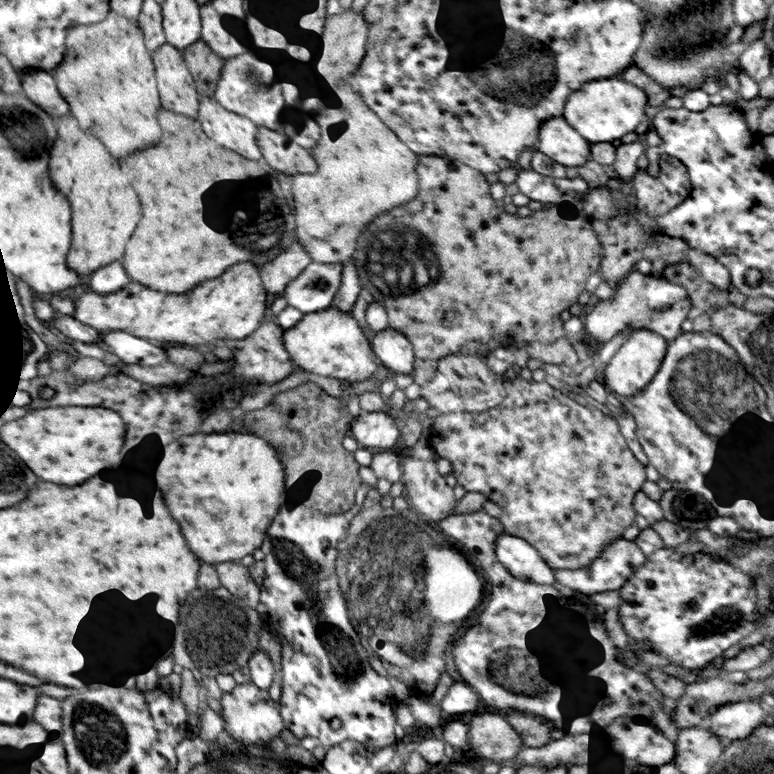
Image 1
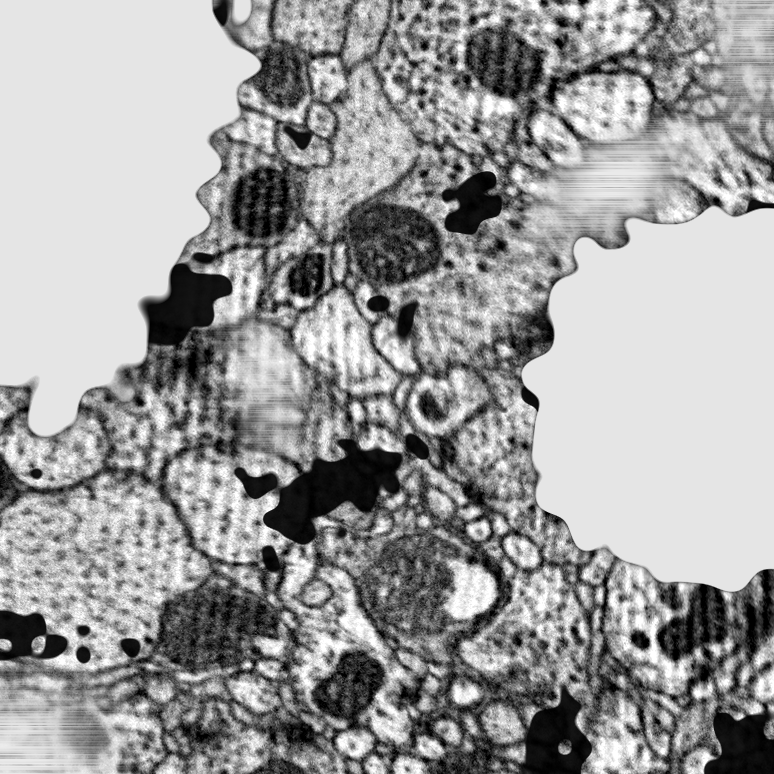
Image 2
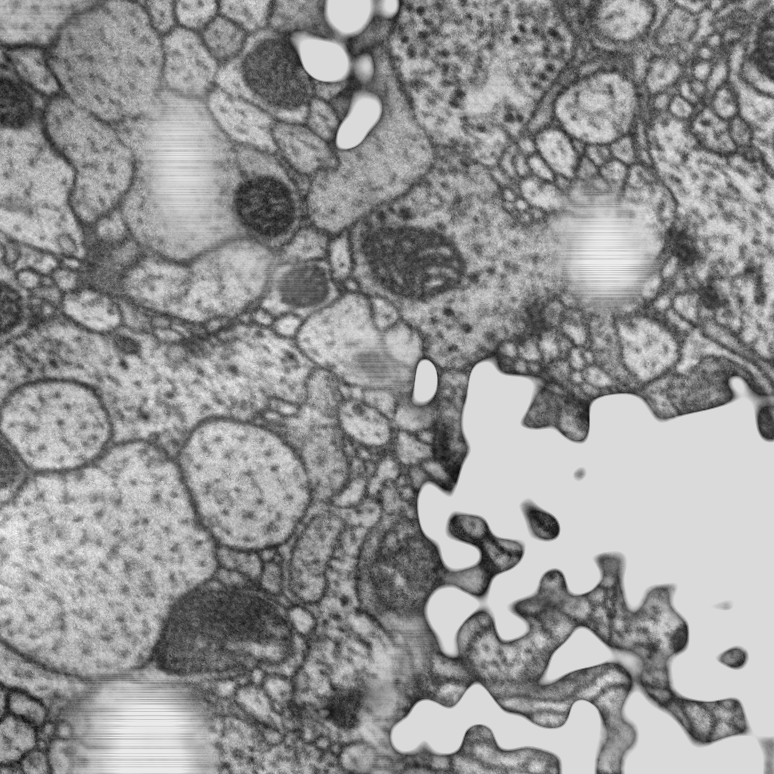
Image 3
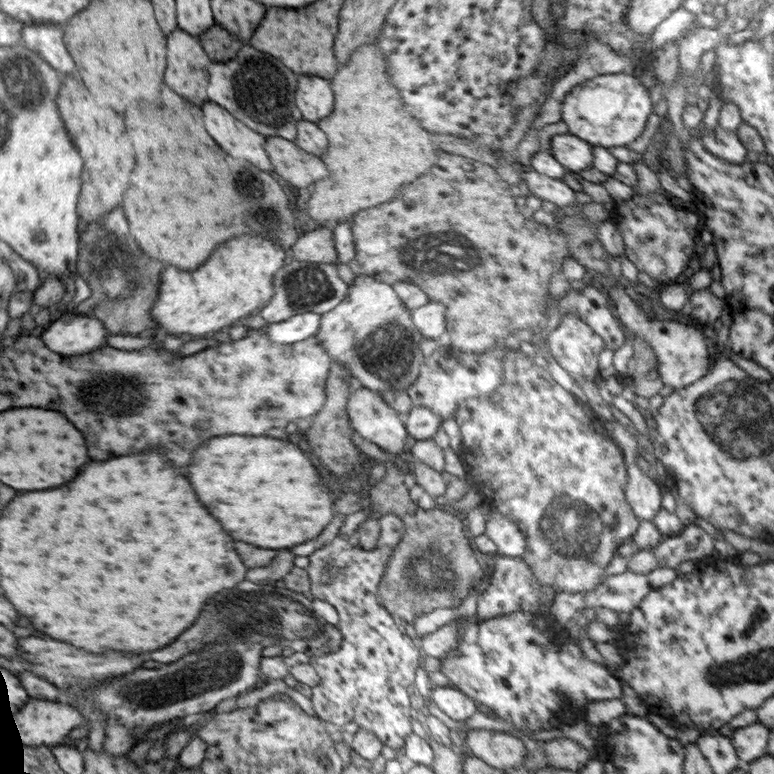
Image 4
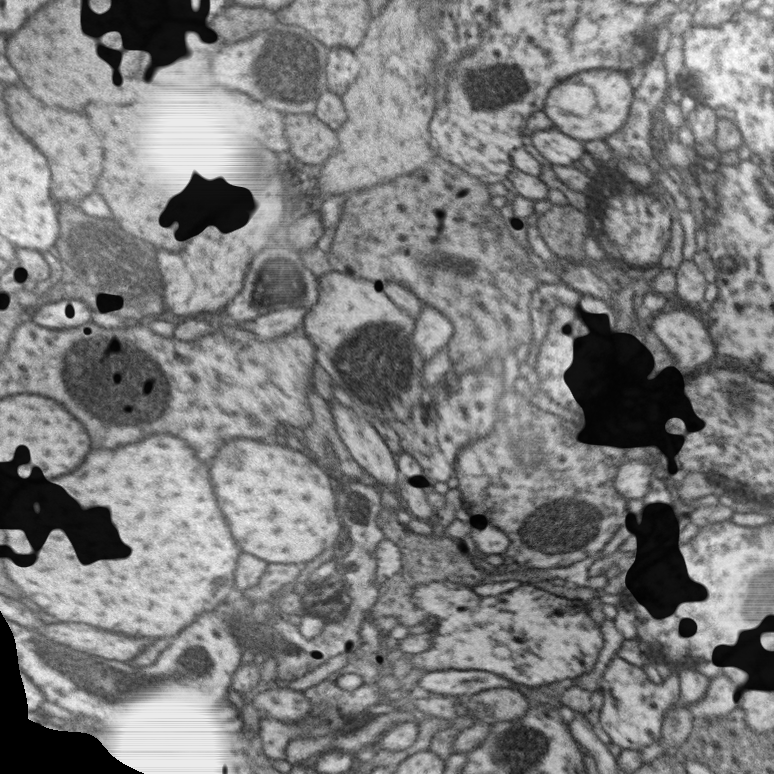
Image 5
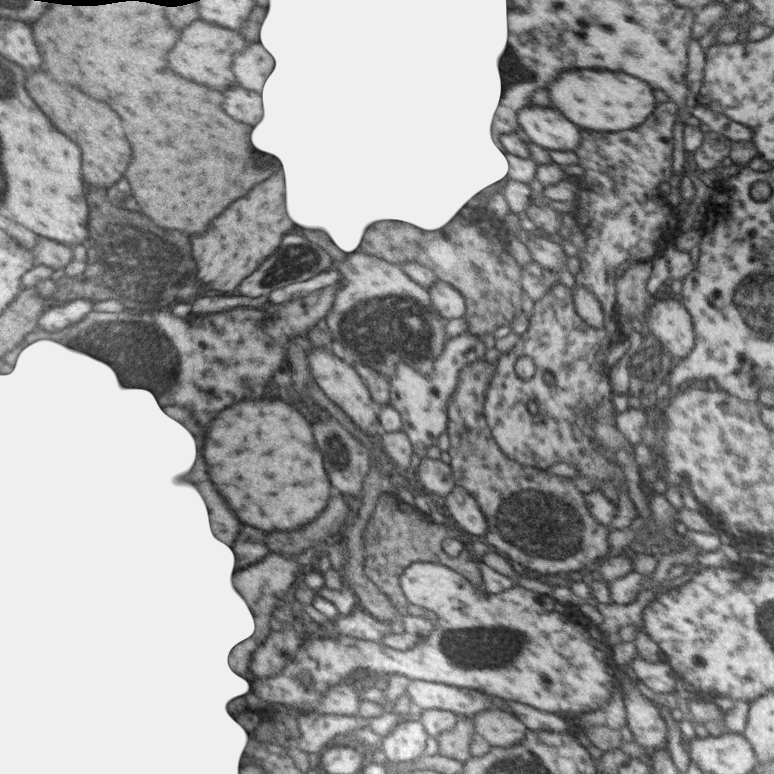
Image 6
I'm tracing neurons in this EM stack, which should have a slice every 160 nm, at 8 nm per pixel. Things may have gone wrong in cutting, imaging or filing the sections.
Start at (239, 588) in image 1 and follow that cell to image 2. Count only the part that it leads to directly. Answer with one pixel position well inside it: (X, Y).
(246, 578)

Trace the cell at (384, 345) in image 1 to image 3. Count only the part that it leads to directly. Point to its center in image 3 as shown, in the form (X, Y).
(404, 344)

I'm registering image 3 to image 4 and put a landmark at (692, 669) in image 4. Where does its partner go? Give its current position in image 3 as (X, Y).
(671, 635)

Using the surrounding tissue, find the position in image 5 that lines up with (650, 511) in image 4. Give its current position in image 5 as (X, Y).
(651, 490)

